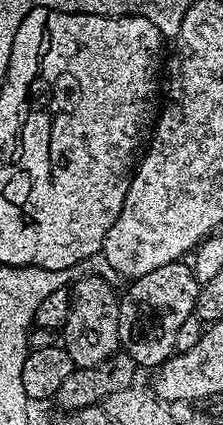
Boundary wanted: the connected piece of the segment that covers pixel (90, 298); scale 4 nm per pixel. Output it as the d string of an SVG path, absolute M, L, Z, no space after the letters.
M82 276L74 285L74 296L71 298L68 318L62 326L62 344L70 355L75 368L94 368L96 365L110 359L120 349L118 335L118 311L120 299L117 290L112 290L113 282L98 276Z

